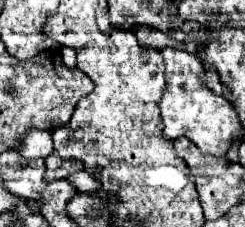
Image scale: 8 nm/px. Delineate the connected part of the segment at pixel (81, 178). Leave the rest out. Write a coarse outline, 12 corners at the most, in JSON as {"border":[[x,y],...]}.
{"border":[[86,170],[70,174],[66,180],[78,192],[96,192],[100,188]]}

